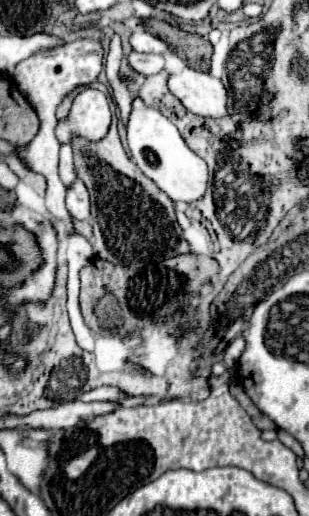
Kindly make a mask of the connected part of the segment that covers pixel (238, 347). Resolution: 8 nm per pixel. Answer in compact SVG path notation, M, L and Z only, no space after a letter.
M236 337L236 339L226 347L226 351L224 351L224 363L230 365L230 367L234 367L242 351L244 351L244 337Z

